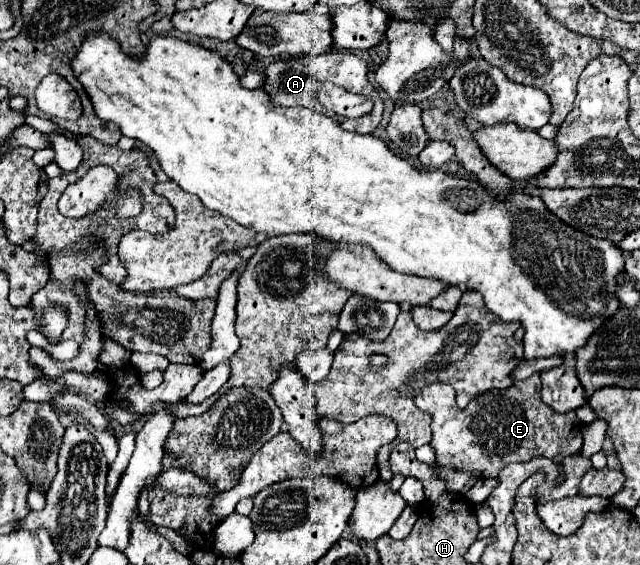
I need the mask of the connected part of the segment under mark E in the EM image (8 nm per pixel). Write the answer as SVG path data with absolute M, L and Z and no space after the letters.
M533 373L525 381L515 381L507 389L487 391L465 409L457 407L453 389L443 383L417 391L415 405L433 417L431 447L435 449L437 465L471 473L477 479L497 477L505 465L533 457L547 457L559 463L583 447L583 423L575 411L561 415L541 401L541 373Z

